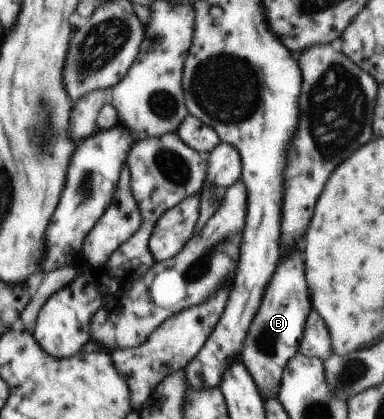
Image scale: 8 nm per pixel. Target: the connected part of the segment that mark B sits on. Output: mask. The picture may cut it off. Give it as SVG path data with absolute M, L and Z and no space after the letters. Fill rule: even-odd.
M301 251L291 253L291 257L285 257L279 269L275 271L267 293L263 297L263 305L259 307L259 313L255 315L255 321L251 323L251 333L247 335L247 341L243 343L241 361L247 367L251 377L255 379L255 385L263 399L278 399L280 383L283 372L291 357L299 351L299 343L303 339L305 321L311 313L305 273L303 273L303 261Z

